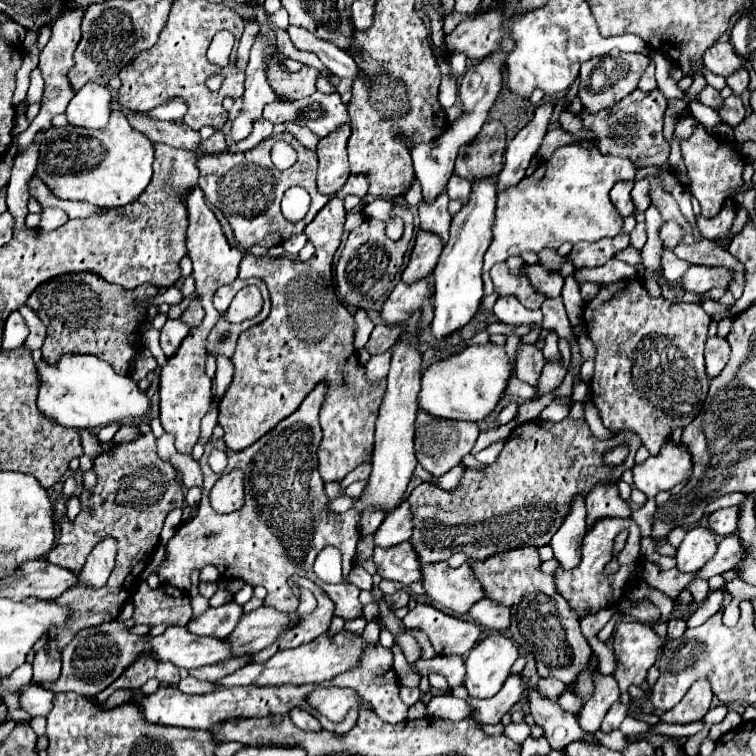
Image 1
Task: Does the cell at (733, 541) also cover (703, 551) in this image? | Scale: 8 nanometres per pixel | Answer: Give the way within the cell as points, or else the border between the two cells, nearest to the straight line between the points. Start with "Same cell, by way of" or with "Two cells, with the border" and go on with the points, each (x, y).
Two cells, with the border (698, 572), (702, 569), (702, 566), (706, 565), (707, 561), (710, 561), (714, 557), (714, 554), (717, 552), (718, 549), (718, 544)

